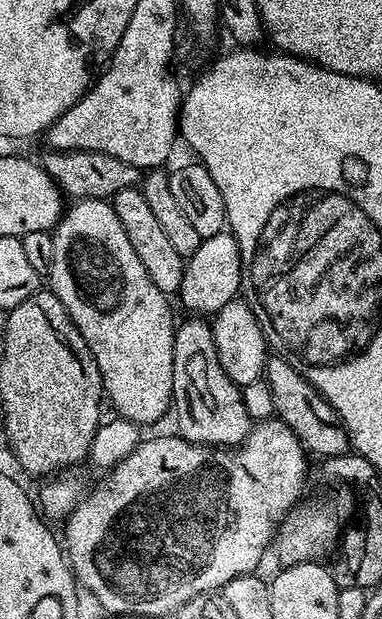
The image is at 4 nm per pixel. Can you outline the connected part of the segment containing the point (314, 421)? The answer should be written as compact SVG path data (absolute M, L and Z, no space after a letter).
M271 357L265 368L265 385L269 393L273 393L275 415L298 437L304 451L312 456L332 459L338 455L346 455L349 451L347 430L339 422L335 410L327 404L317 388L309 380L299 374L286 359Z

